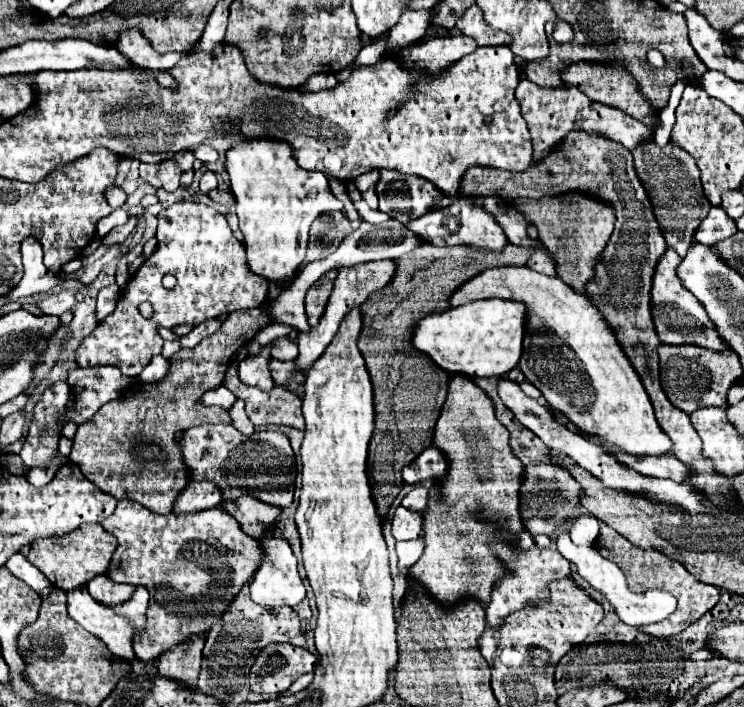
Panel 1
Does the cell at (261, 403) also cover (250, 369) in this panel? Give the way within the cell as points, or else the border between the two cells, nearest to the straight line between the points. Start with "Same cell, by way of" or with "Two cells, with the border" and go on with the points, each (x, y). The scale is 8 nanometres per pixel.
Two cells, with the border (238, 367), (238, 375), (243, 384), (258, 388), (264, 393), (269, 393), (276, 387)

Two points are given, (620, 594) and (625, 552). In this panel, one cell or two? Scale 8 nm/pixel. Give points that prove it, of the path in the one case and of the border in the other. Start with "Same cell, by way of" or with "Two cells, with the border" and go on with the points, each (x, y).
Two cells, with the border (594, 546), (605, 558), (612, 560), (621, 568), (629, 590), (632, 590), (634, 593), (641, 593), (647, 590), (659, 589), (670, 592), (675, 598)

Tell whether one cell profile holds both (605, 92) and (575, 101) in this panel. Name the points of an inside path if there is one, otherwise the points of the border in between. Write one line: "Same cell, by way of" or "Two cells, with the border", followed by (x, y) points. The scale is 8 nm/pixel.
Two cells, with the border (564, 83), (576, 86), (583, 94), (586, 94), (594, 101), (626, 112), (629, 116), (643, 121), (654, 130)

